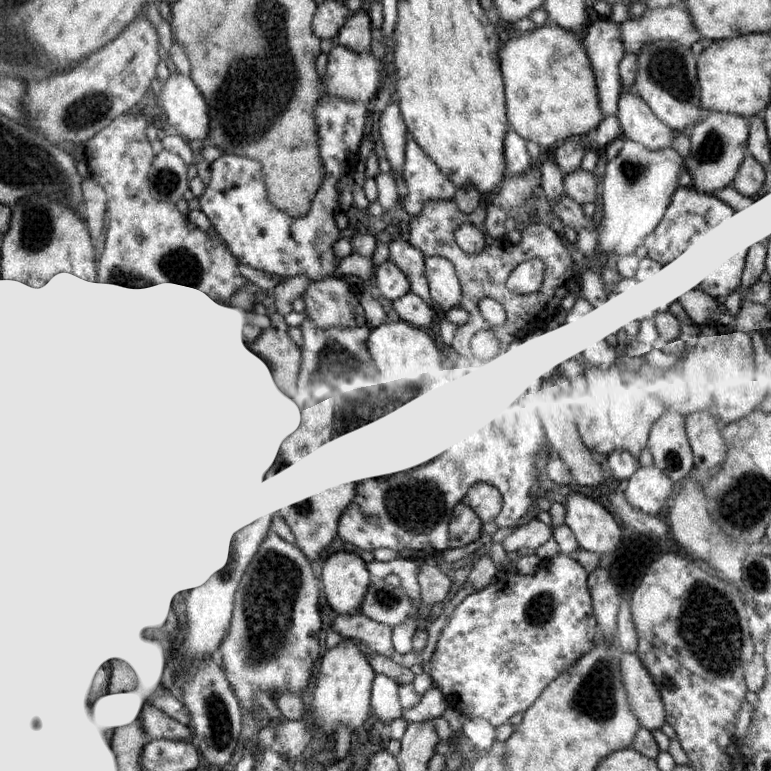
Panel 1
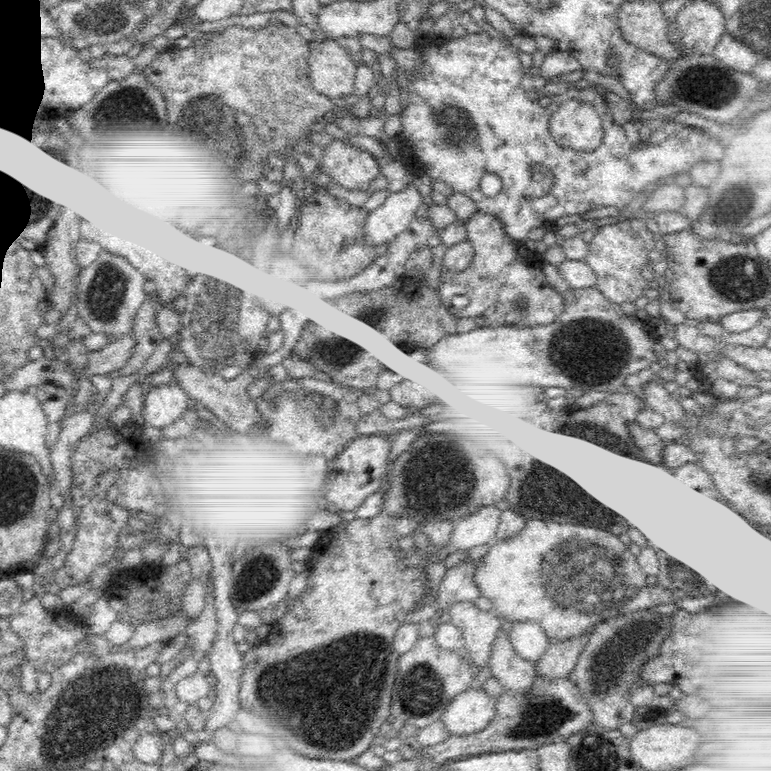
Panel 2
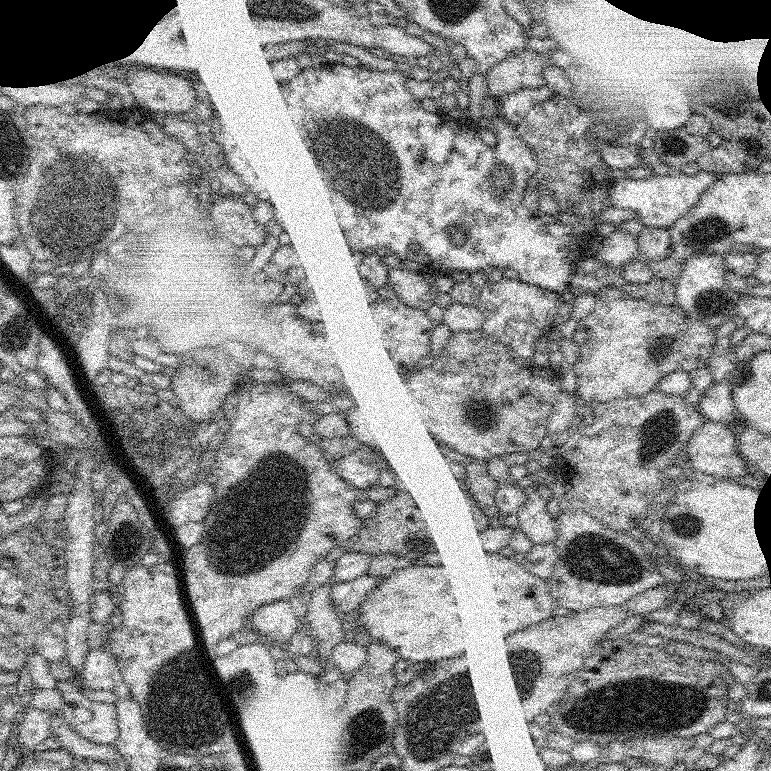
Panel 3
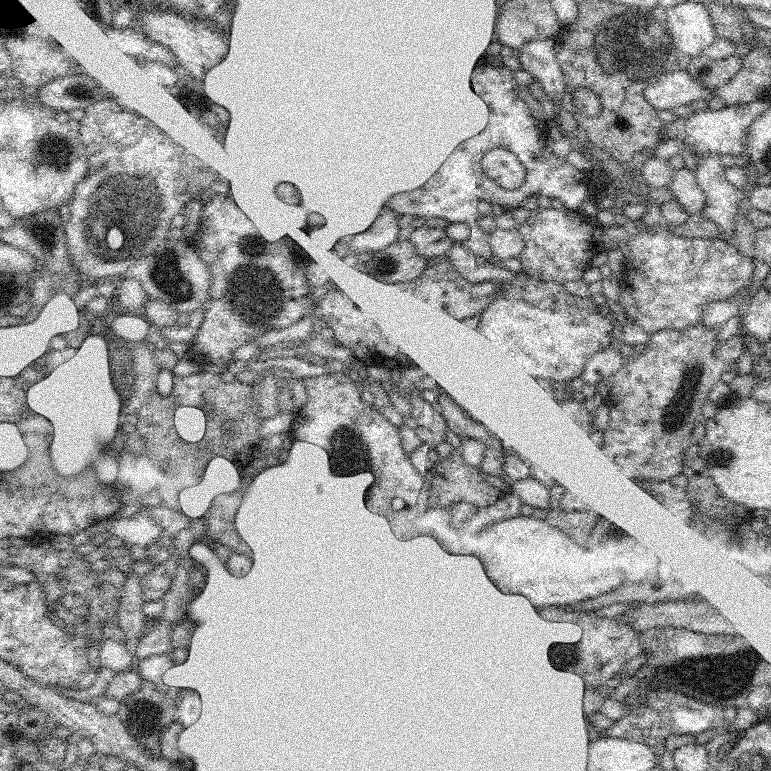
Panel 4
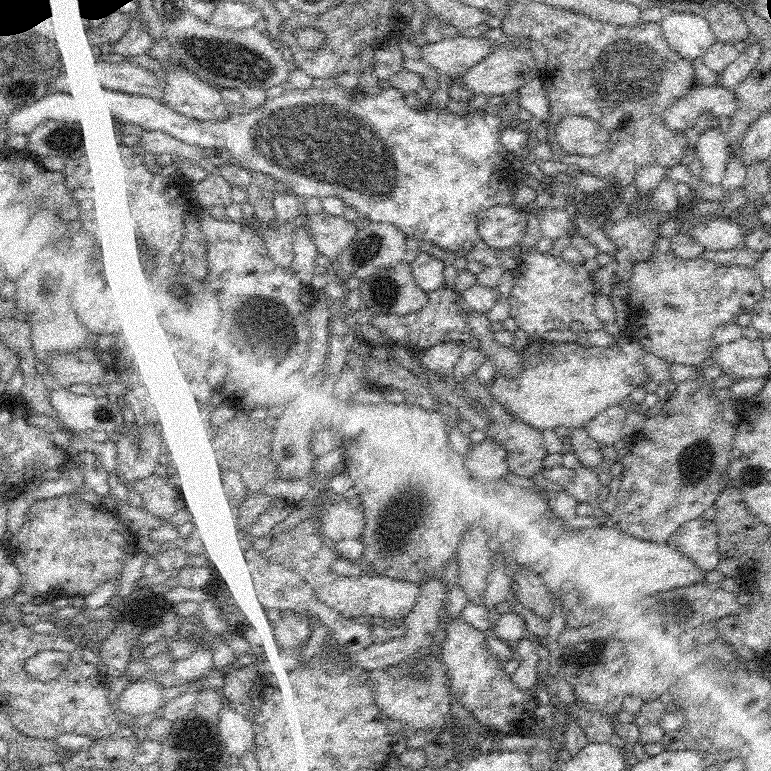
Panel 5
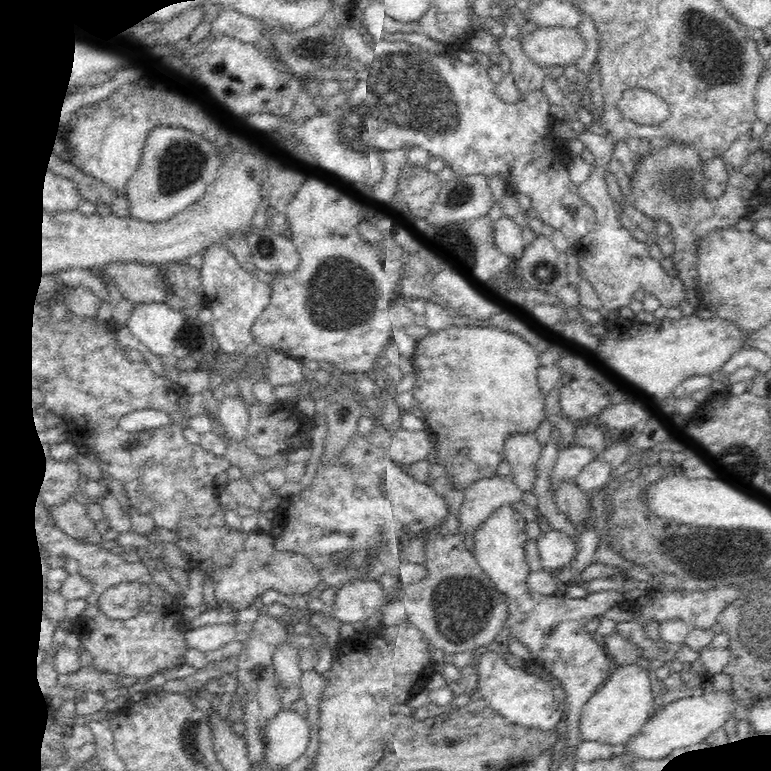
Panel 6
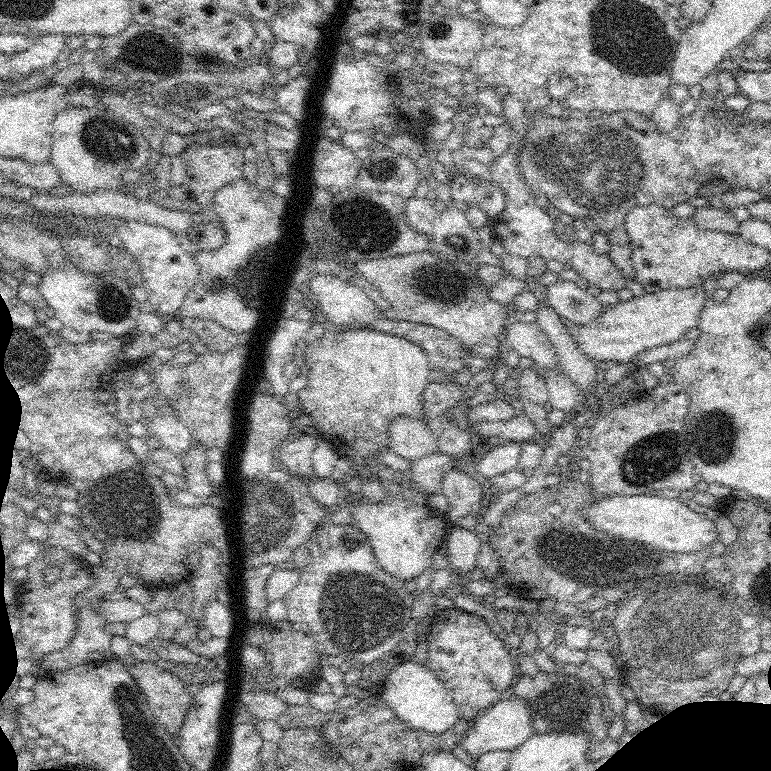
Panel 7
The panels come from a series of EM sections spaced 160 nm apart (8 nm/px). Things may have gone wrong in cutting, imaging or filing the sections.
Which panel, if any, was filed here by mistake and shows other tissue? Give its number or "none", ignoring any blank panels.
1

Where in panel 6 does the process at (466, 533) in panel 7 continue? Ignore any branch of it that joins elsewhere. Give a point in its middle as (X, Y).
(557, 549)

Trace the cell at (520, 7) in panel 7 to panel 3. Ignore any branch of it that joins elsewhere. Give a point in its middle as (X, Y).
(267, 12)

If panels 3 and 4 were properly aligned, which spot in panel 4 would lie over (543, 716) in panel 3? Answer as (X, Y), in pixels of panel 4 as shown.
(597, 680)

